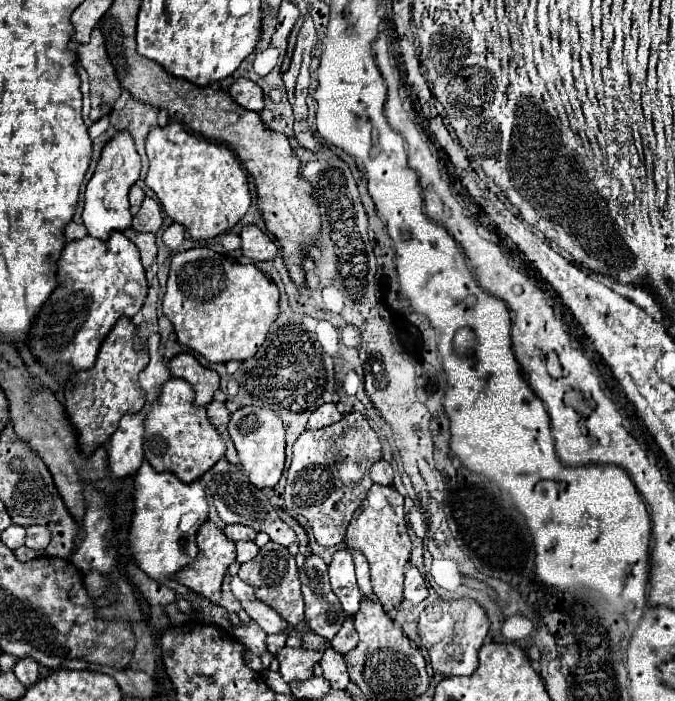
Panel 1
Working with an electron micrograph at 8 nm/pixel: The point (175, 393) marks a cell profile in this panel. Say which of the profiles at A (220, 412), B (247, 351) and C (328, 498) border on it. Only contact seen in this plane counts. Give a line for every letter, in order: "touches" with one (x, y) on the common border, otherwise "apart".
A: touches (209, 419)
B: apart
C: apart

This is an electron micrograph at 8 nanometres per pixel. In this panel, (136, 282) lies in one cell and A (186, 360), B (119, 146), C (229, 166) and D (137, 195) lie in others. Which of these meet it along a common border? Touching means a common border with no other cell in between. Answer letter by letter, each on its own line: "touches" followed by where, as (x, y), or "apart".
A: apart
B: touches (107, 237)
C: apart
D: apart

